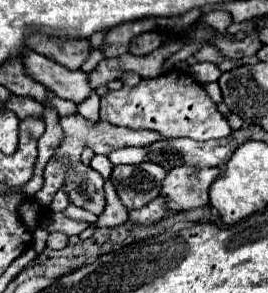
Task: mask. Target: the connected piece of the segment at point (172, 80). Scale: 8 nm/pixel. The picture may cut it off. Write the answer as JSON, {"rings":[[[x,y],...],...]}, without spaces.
{"rings":[[[169,71],[153,79],[143,79],[139,85],[123,85],[119,91],[109,91],[101,97],[99,117],[111,125],[129,129],[151,129],[163,137],[191,137],[195,141],[223,139],[231,133],[227,119],[217,111],[203,85],[191,81],[183,71]]]}

